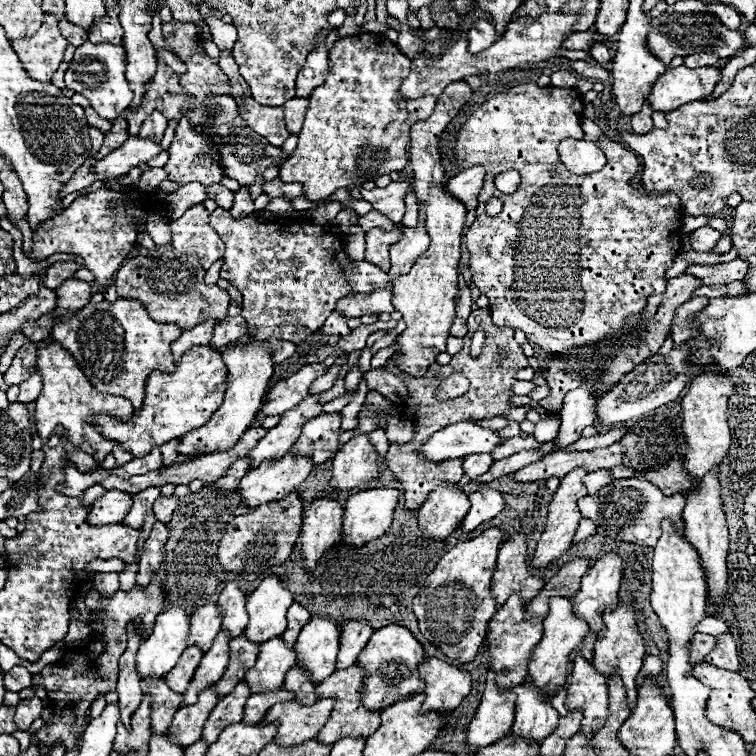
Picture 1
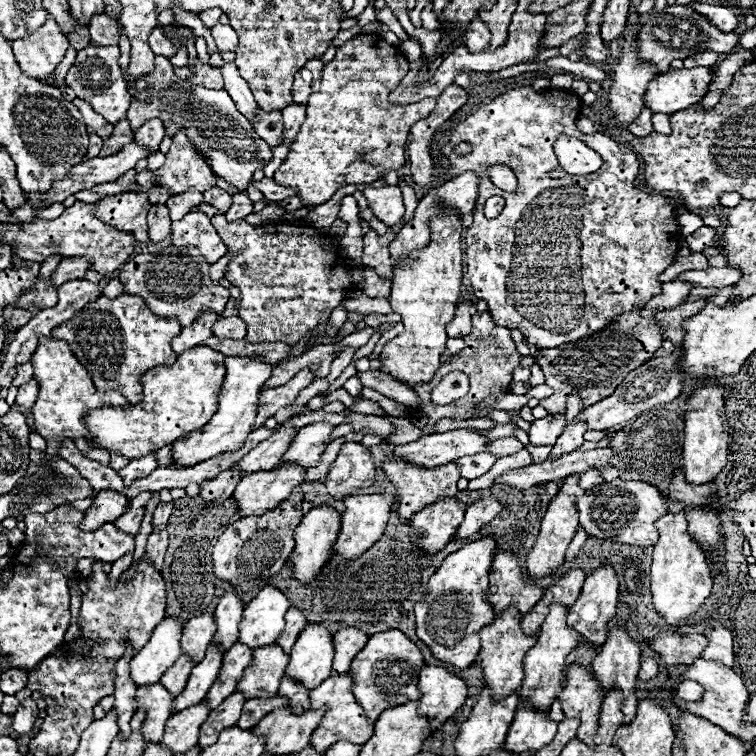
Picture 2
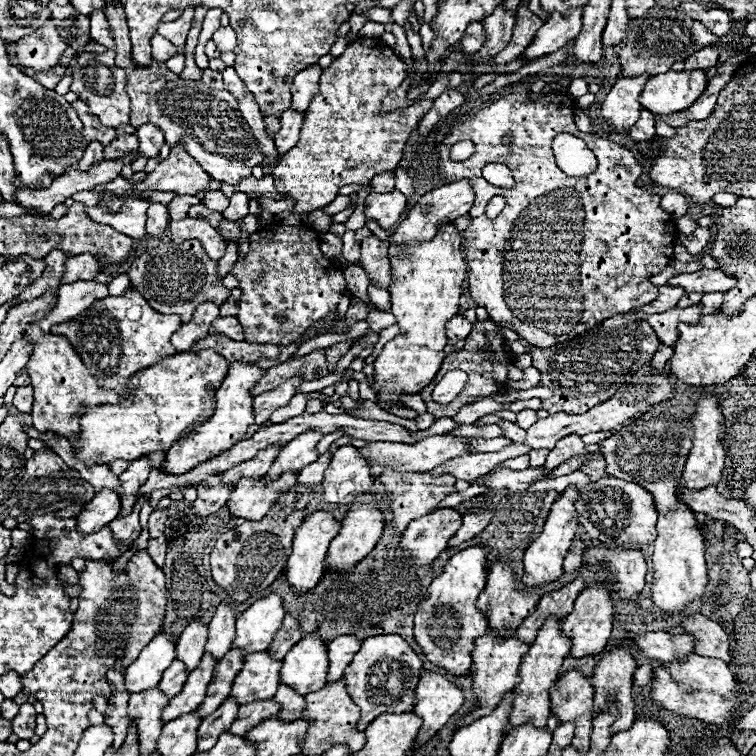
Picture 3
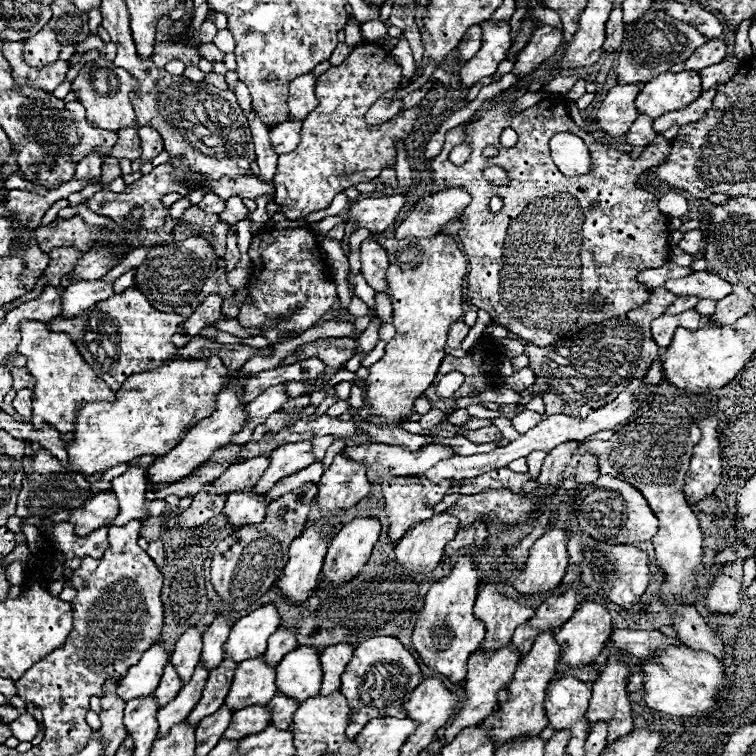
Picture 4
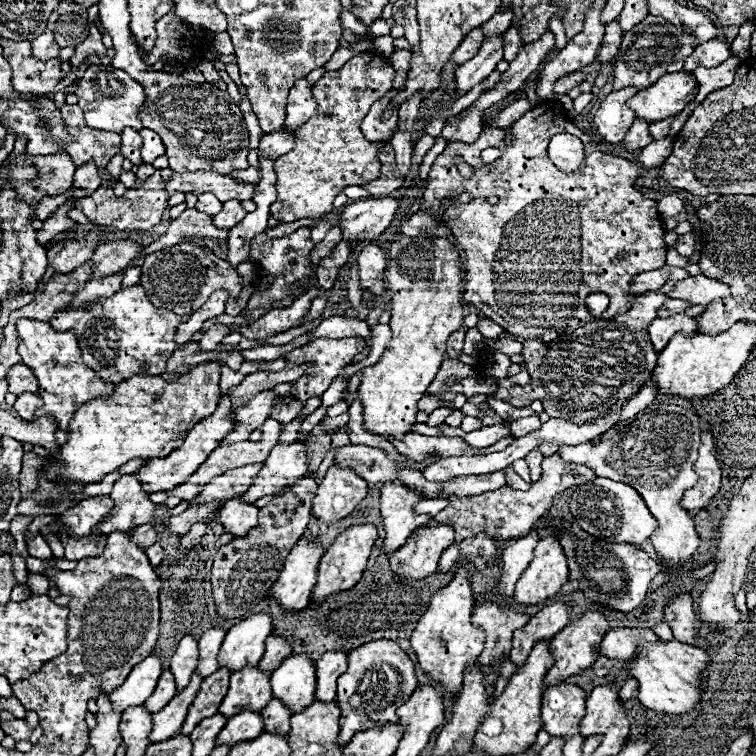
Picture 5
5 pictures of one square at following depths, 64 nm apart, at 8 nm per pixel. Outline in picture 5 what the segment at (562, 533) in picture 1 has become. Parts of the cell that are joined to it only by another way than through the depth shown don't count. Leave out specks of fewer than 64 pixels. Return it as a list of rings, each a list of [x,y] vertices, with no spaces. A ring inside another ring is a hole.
[[[554,536],[536,544],[534,560],[516,582],[514,600],[524,606],[544,602],[568,582],[568,562]]]

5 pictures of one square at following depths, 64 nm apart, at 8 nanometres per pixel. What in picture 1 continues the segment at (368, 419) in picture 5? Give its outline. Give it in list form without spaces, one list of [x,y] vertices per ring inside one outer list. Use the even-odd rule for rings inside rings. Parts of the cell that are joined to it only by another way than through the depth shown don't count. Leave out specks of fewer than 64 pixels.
[[[452,82],[438,96],[436,108],[428,120],[420,120],[410,130],[410,162],[412,162],[412,178],[414,192],[418,204],[426,208],[426,228],[430,234],[430,248],[420,254],[408,274],[398,276],[392,282],[392,304],[398,312],[402,312],[406,330],[394,340],[396,350],[392,354],[394,364],[414,378],[422,378],[428,372],[428,366],[436,362],[436,354],[446,350],[448,328],[454,320],[456,296],[458,296],[458,266],[460,266],[460,244],[466,208],[456,198],[444,192],[444,170],[438,156],[438,140],[446,124],[458,114],[458,110],[470,100],[472,90],[464,82]]]

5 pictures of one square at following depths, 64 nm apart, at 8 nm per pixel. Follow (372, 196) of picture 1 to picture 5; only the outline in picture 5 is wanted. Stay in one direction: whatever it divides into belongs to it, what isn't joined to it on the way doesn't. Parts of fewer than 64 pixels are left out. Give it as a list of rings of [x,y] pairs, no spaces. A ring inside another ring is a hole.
[[[370,198],[346,204],[338,218],[342,240],[350,244],[350,250],[354,250],[352,242],[376,240],[390,226],[398,206],[400,200],[396,198]]]

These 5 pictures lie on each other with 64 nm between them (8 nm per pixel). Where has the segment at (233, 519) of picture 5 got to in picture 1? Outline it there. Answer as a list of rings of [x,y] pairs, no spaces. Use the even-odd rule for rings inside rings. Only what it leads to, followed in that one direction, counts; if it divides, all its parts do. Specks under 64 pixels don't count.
[[[282,456],[276,462],[264,462],[240,480],[240,500],[248,508],[282,500],[288,492],[294,492],[310,474],[314,464],[302,456]]]

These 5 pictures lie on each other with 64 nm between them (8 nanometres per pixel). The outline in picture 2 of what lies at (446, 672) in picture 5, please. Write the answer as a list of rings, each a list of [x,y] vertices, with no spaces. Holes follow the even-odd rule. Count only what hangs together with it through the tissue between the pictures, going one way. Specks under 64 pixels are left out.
[[[486,536],[450,554],[428,582],[422,600],[414,606],[416,636],[428,646],[434,660],[452,664],[458,670],[468,668],[476,660],[476,654],[480,650],[478,632],[494,620],[492,606],[484,600],[494,548],[494,538]]]

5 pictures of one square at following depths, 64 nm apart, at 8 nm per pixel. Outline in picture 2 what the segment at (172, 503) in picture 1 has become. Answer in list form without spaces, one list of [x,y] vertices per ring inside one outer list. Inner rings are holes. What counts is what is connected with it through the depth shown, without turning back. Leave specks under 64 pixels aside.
[[[172,502],[170,504],[158,504],[158,508],[152,514],[152,526],[154,526],[152,530],[160,532],[168,524],[170,514],[172,514]]]

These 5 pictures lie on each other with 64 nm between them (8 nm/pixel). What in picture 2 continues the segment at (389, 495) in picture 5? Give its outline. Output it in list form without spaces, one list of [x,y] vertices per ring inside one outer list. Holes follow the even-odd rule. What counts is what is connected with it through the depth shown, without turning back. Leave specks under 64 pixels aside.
[[[388,460],[384,462],[384,474],[386,480],[398,490],[396,492],[396,512],[400,520],[408,520],[414,516],[414,512],[422,512],[428,504],[434,504],[440,496],[456,496],[456,480],[460,478],[458,468],[454,462],[438,466],[438,468],[418,468],[412,464],[406,464],[402,460]]]

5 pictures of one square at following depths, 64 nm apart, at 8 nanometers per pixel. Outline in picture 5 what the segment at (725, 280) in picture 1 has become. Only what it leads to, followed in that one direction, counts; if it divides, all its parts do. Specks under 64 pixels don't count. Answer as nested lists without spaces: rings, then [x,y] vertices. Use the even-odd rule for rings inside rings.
[[[700,274],[690,276],[686,280],[668,280],[660,288],[660,292],[664,292],[668,298],[686,300],[692,306],[696,306],[696,304],[710,304],[712,300],[728,296],[728,286]]]

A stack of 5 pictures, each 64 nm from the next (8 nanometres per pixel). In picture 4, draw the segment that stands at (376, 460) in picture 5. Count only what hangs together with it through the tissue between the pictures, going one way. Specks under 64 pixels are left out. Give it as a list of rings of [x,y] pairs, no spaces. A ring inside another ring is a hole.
[[[362,444],[362,446],[346,446],[344,456],[356,460],[366,466],[366,476],[372,484],[382,484],[392,476],[410,476],[424,474],[432,464],[446,460],[452,456],[452,450],[440,444],[424,446],[418,452],[408,452],[400,446],[390,444]]]

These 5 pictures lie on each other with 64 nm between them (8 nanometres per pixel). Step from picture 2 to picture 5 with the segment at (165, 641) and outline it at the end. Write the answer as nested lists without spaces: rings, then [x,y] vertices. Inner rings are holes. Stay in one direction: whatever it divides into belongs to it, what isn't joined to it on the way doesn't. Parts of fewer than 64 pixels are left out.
[[[150,654],[144,662],[136,664],[130,676],[124,680],[124,684],[110,694],[112,708],[116,708],[116,712],[122,714],[126,708],[144,704],[144,700],[154,692],[158,678],[160,678],[160,662],[154,654]]]

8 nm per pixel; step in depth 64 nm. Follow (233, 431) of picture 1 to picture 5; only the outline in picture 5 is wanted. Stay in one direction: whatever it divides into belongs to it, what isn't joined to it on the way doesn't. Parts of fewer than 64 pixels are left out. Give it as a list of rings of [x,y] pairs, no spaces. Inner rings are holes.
[[[222,396],[216,412],[204,420],[200,420],[200,424],[196,424],[196,428],[192,428],[184,440],[184,444],[174,450],[170,456],[166,458],[152,458],[152,460],[144,460],[142,468],[136,472],[136,478],[140,480],[142,488],[146,494],[152,492],[164,492],[164,490],[174,490],[176,486],[188,482],[188,478],[198,470],[198,466],[210,456],[212,450],[218,448],[218,442],[222,442],[226,438],[226,434],[234,430],[234,420],[232,420],[232,408],[230,408],[230,398]]]

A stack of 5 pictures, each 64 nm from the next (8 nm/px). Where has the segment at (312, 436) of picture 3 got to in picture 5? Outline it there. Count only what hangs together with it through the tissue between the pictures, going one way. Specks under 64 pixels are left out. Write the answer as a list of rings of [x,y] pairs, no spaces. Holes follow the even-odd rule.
[[[298,442],[290,446],[276,444],[270,456],[264,460],[264,468],[256,474],[254,484],[248,488],[248,492],[240,494],[240,500],[254,504],[264,496],[272,496],[278,490],[282,490],[288,482],[304,478],[306,468],[308,468],[308,462],[306,462],[304,444],[298,444]]]

